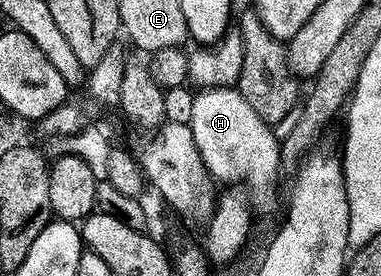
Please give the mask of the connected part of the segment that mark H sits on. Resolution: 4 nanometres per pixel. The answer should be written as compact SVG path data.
M207 88L195 95L192 109L192 122L189 124L196 146L200 150L202 160L206 163L211 177L226 186L241 185L253 207L266 208L274 196L274 183L278 180L278 172L282 168L282 150L279 137L274 137L275 129L266 124L244 102L233 88Z

